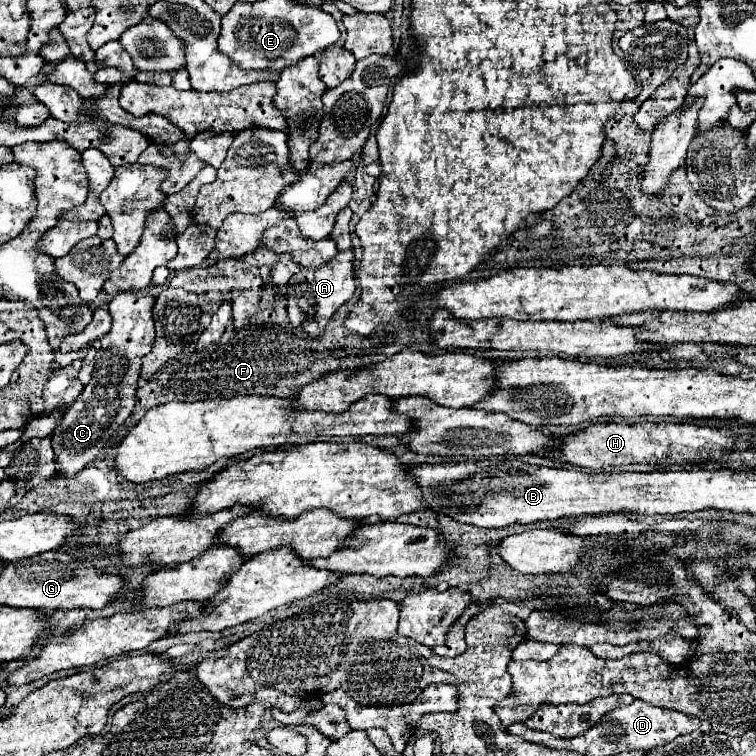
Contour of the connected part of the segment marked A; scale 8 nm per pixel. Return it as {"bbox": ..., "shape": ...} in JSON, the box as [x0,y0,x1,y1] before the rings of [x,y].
{"bbox":[287,249,355,337],"shape":[[[353,249],[339,251],[331,263],[323,267],[301,267],[299,275],[291,277],[289,289],[287,289],[287,311],[289,319],[297,329],[303,329],[311,337],[319,337],[327,325],[327,321],[333,317],[333,313],[347,303],[355,293],[355,269],[353,269]]]}

